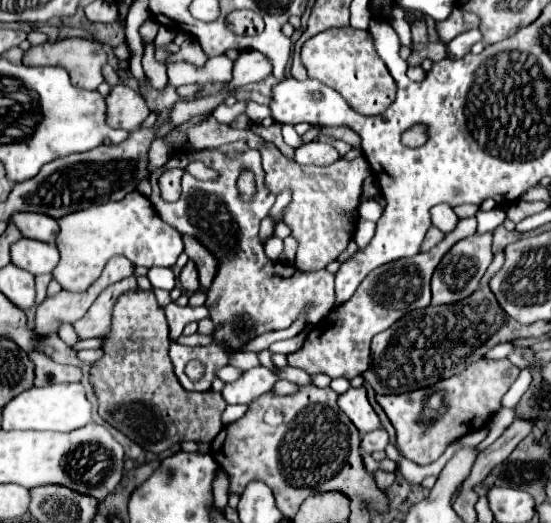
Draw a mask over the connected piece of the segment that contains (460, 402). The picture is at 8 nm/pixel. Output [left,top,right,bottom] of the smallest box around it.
[377,358,519,466]

